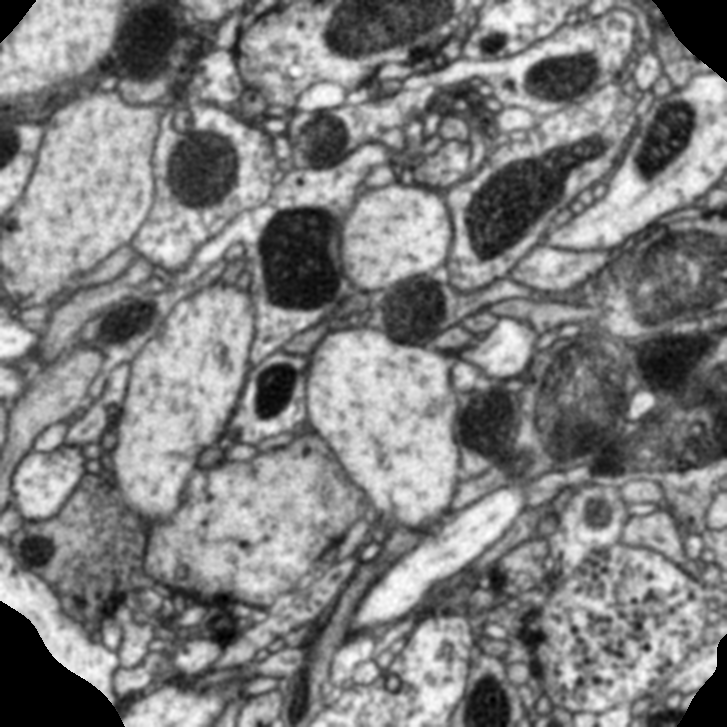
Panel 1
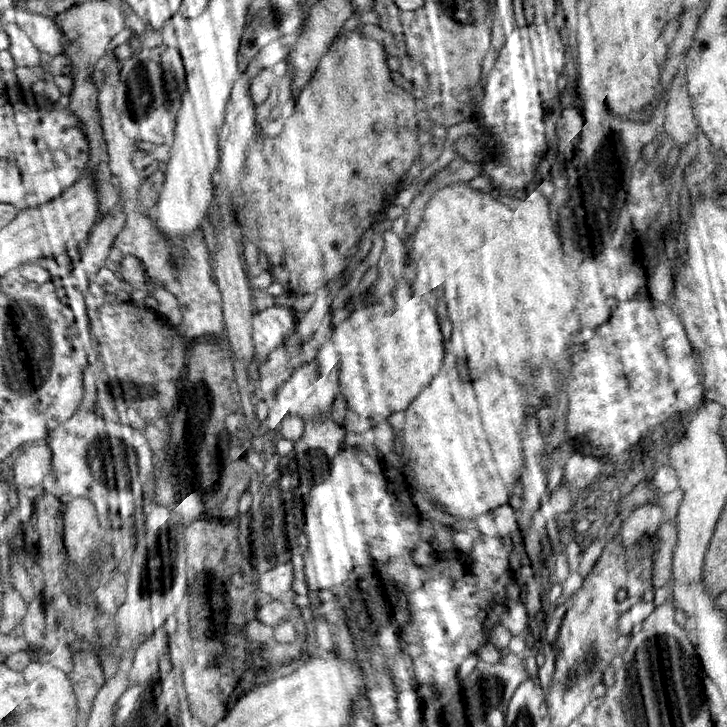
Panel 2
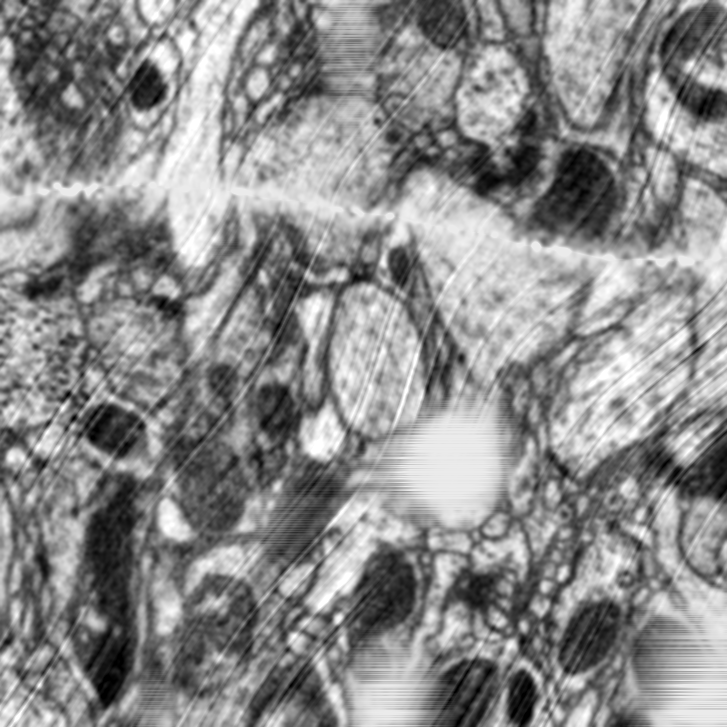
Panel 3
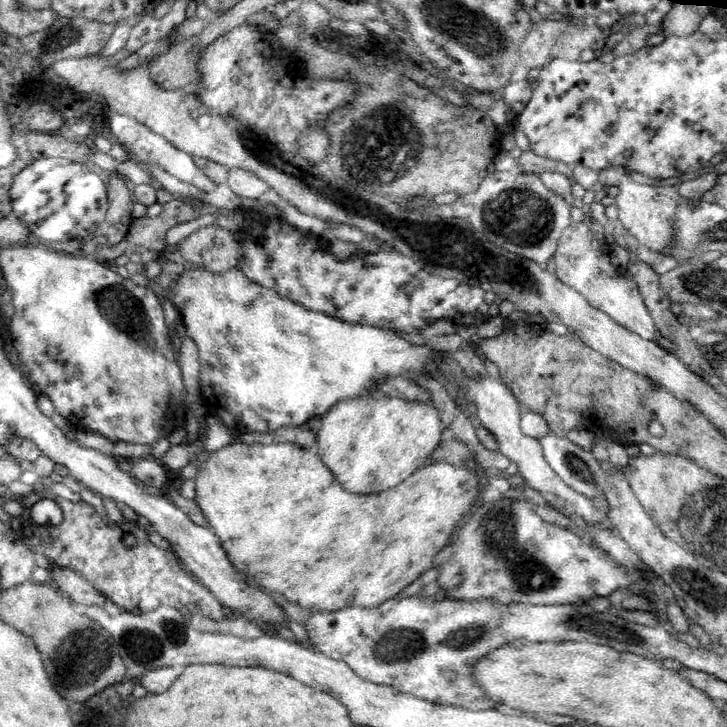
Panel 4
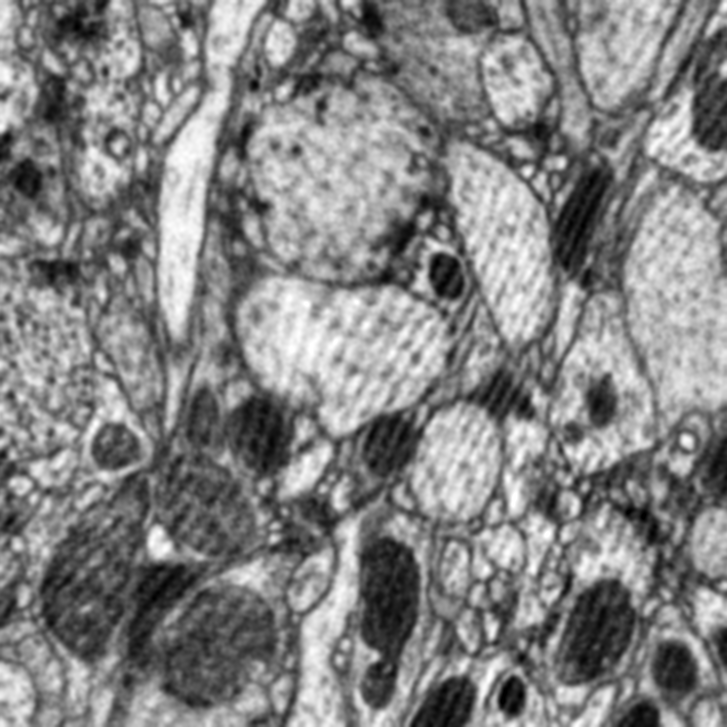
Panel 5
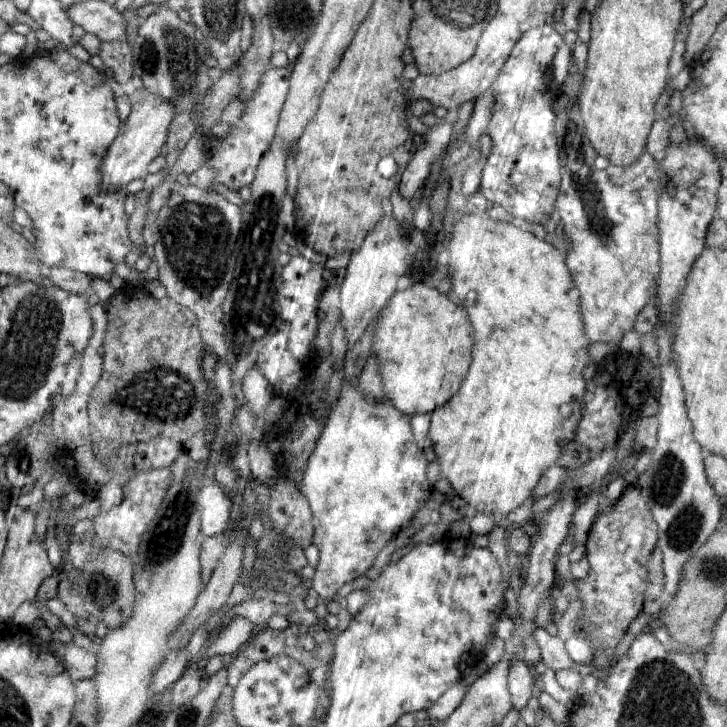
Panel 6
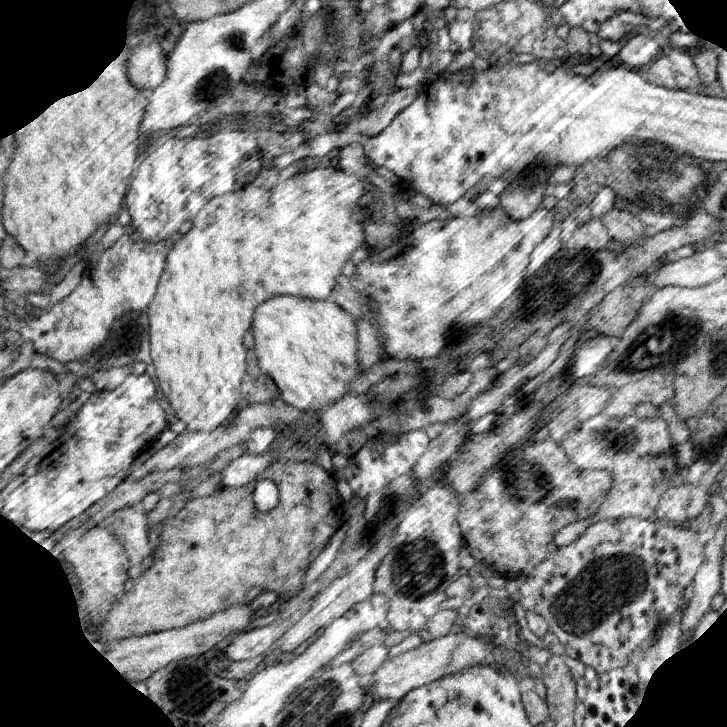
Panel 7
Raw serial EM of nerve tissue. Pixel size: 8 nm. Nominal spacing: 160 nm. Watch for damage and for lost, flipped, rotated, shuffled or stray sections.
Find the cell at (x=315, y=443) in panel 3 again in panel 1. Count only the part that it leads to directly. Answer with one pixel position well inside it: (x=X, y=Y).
(x=505, y=351)

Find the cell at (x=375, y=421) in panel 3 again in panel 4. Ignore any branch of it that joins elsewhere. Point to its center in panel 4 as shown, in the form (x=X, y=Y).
(x=376, y=446)

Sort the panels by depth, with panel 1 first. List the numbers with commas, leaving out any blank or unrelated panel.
1, 5, 3, 2, 7, 6, 4

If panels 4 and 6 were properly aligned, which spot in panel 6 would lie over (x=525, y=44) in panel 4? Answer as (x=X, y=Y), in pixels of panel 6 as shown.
(x=25, y=296)

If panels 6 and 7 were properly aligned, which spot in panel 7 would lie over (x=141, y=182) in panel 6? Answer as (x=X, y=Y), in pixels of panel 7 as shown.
(x=426, y=633)

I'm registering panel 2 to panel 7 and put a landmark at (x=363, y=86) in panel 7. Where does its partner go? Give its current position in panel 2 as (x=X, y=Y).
(x=557, y=570)

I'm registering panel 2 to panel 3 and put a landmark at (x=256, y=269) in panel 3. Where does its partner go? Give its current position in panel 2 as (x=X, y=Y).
(x=225, y=300)

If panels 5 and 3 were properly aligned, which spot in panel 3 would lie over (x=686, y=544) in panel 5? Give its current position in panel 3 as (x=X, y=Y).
(x=672, y=527)

